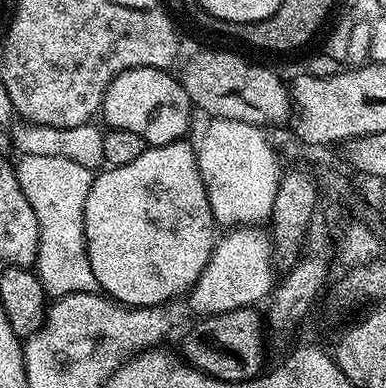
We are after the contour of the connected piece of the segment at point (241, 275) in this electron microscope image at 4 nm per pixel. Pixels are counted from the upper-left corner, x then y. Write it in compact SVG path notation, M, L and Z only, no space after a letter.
M235 226L218 237L205 270L186 293L187 308L192 317L216 316L238 308L255 308L270 297L276 283L272 237L259 226Z

